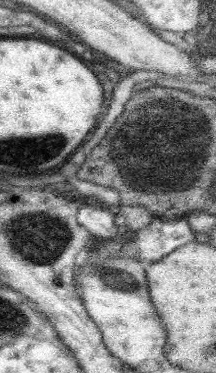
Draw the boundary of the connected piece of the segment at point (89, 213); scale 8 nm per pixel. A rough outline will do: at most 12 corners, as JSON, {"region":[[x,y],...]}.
{"region":[[79,206],[77,225],[93,240],[110,241],[119,228],[103,207]]}

